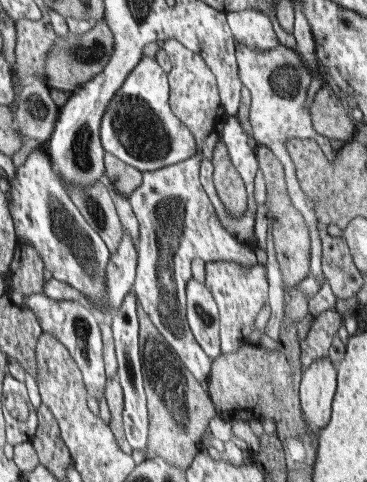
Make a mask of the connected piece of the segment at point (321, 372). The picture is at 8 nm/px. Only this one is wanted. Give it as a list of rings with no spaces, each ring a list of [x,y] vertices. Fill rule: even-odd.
[[[320,358],[307,370],[303,370],[299,385],[302,417],[306,423],[314,425],[316,432],[330,421],[336,390],[337,367],[330,358]]]

